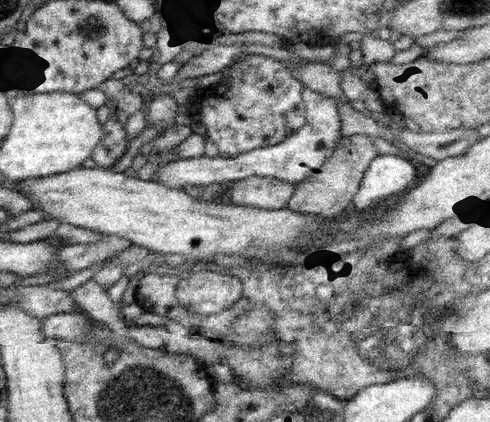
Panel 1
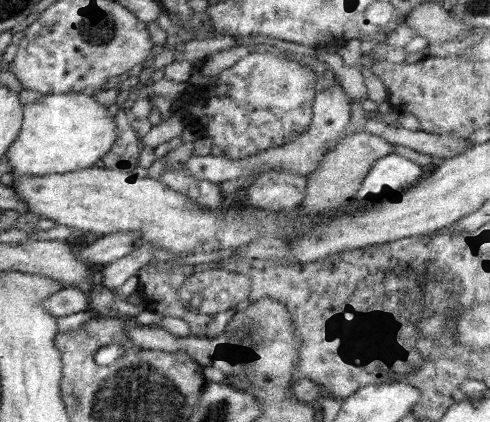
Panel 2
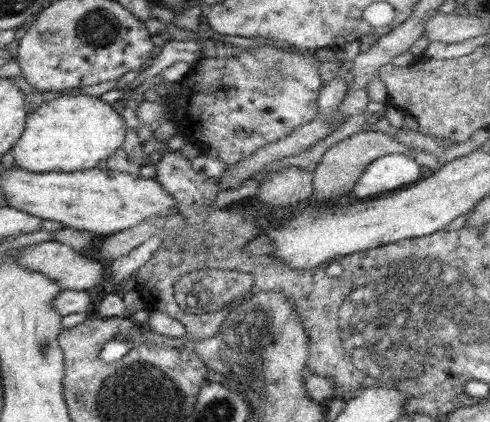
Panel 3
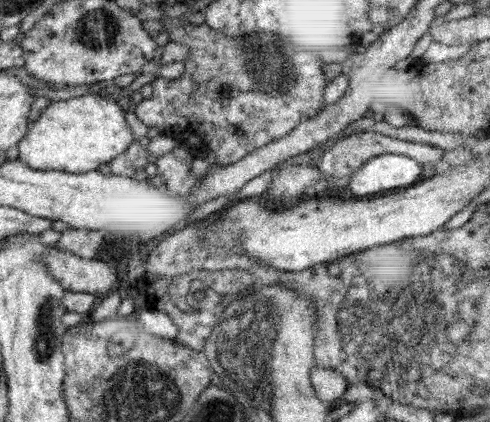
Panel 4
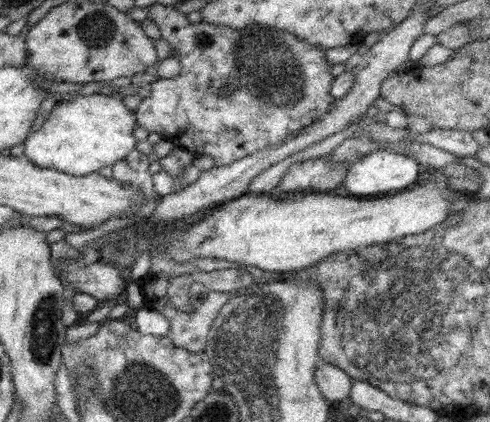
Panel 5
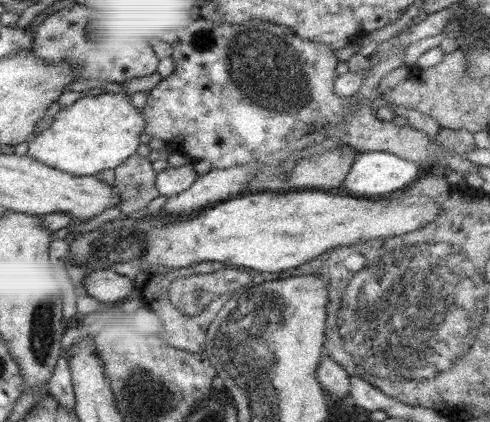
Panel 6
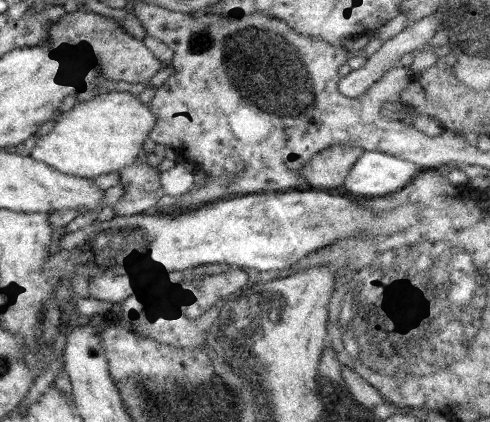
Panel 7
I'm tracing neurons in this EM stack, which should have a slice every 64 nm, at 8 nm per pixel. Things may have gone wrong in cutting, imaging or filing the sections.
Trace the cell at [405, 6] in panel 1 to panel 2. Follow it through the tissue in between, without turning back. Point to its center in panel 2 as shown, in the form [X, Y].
[430, 19]

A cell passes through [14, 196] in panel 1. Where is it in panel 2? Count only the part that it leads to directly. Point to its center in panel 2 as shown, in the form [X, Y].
[0, 196]

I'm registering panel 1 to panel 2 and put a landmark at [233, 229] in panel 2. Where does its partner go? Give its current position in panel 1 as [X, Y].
[226, 229]

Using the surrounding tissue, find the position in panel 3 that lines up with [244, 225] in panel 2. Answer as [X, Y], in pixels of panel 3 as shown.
[244, 225]

